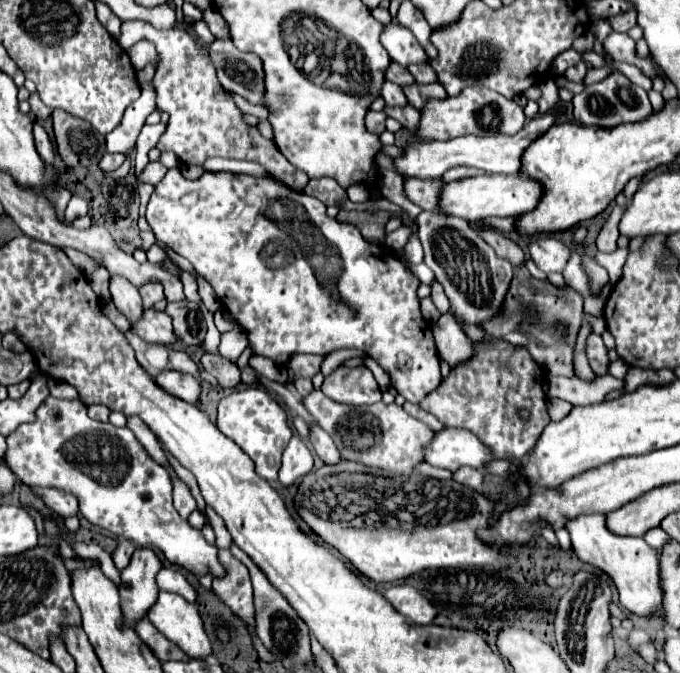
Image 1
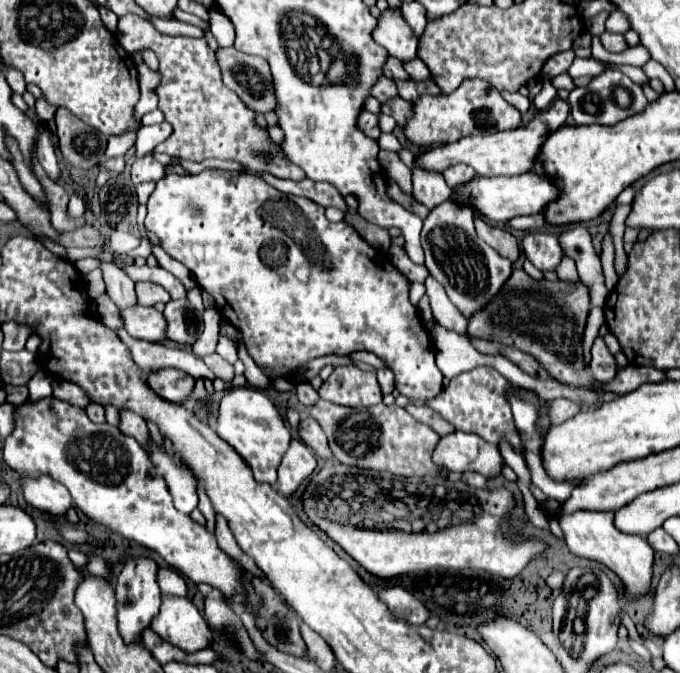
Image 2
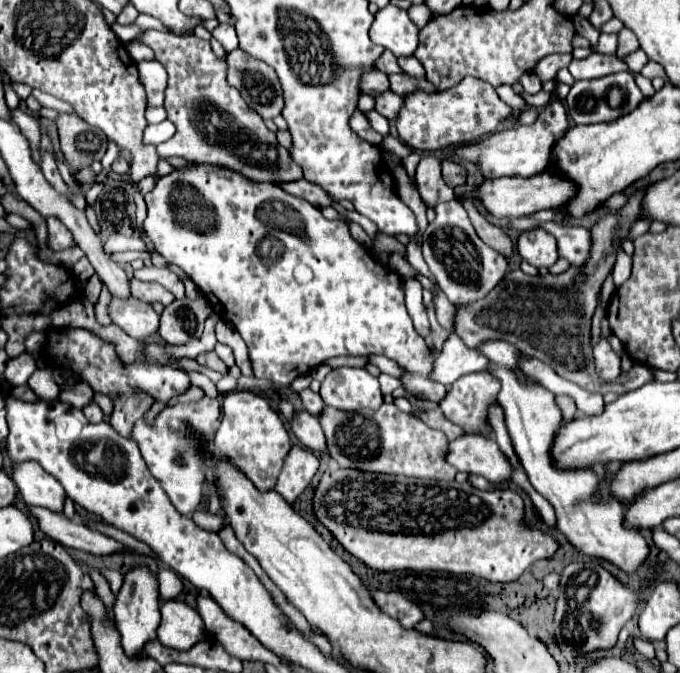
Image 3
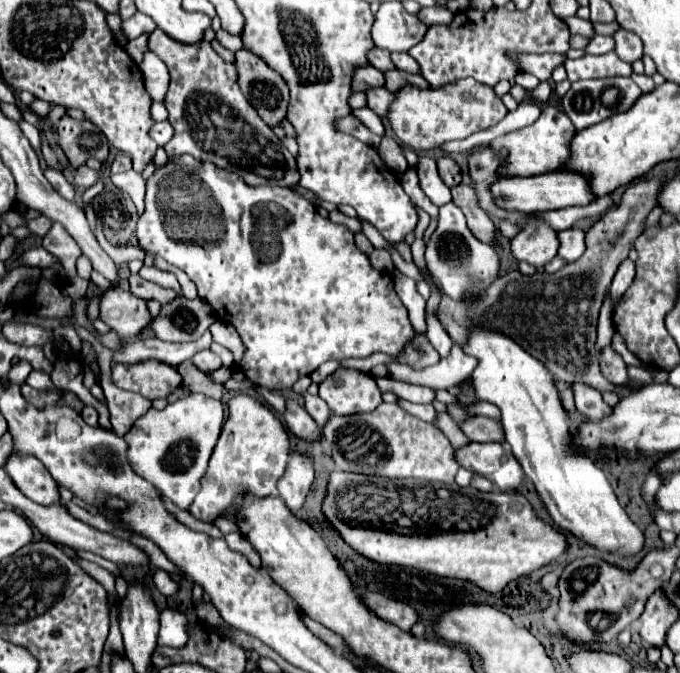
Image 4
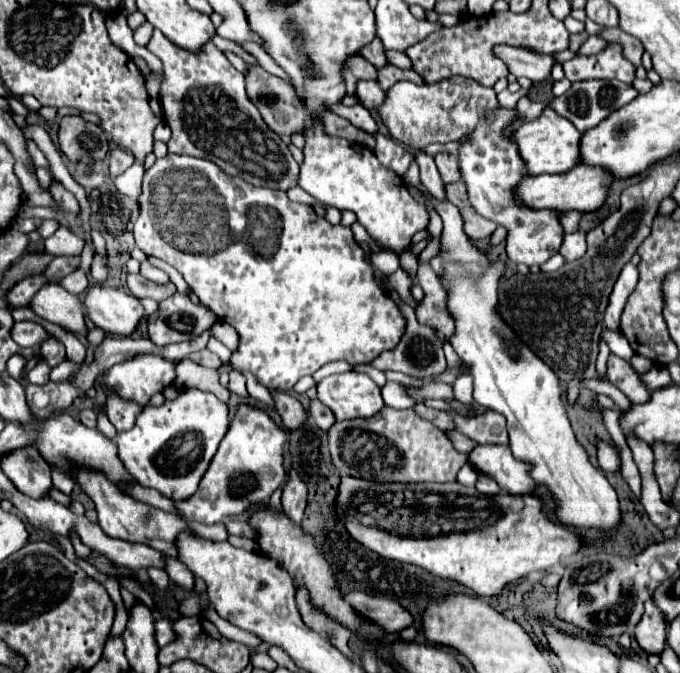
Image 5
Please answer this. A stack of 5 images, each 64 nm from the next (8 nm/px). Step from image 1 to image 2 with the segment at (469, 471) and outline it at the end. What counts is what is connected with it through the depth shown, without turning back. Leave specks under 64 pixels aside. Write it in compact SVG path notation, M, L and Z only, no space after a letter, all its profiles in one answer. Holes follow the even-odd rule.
M462 472L462 482L474 488L486 488L486 478L478 472Z

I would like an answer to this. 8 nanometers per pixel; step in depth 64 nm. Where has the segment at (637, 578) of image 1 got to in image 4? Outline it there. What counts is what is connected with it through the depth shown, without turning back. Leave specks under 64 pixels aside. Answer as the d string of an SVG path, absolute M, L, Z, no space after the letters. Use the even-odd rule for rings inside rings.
M480 326L472 328L464 352L478 358L478 366L472 374L476 396L494 402L502 410L506 442L524 474L532 480L554 524L600 552L618 556L634 556L640 552L644 548L644 534L618 504L602 468L572 446L568 414L562 408L552 376L542 362L524 352L508 336Z

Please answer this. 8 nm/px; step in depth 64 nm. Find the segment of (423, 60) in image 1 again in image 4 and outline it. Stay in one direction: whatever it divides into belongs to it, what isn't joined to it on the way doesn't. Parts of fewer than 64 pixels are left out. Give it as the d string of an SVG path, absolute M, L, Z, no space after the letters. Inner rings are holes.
M382 2L372 26L372 40L388 52L408 52L422 40L426 28L400 2Z

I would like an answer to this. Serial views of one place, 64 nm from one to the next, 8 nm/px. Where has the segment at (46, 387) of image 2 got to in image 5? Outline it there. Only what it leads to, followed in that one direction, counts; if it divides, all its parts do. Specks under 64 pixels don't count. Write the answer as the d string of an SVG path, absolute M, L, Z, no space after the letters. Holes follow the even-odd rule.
M40 360L40 362L36 364L36 368L28 372L26 380L30 380L30 384L44 386L44 384L50 380L50 366L46 364L46 360Z

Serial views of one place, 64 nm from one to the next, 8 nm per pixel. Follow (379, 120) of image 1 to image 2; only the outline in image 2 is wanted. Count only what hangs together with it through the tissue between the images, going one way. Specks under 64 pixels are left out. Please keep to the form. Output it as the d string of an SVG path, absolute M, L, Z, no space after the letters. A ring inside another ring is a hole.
M362 110L358 116L358 126L364 134L368 134L370 138L378 138L380 136L380 126L378 126L378 114L372 114L368 110Z

